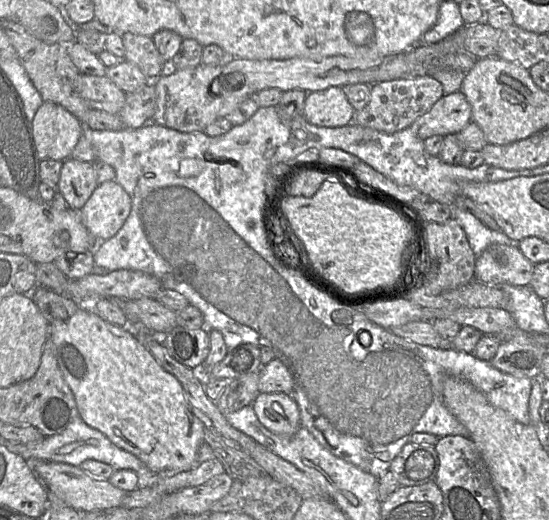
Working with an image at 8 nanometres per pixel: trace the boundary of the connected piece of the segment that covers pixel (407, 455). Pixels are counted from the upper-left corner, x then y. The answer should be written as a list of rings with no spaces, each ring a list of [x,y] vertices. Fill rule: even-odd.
[[[408,442],[394,458],[389,470],[396,474],[401,486],[418,486],[435,481],[438,454],[434,445]]]

